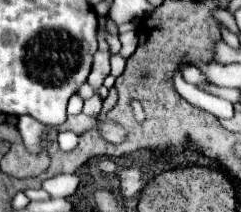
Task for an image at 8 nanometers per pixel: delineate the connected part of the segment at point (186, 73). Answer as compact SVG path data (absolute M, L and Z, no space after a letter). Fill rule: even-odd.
M187 65L187 67L183 69L183 79L185 79L187 83L193 83L193 85L199 85L199 83L205 81L205 77L201 75L201 71L195 69L193 65Z

